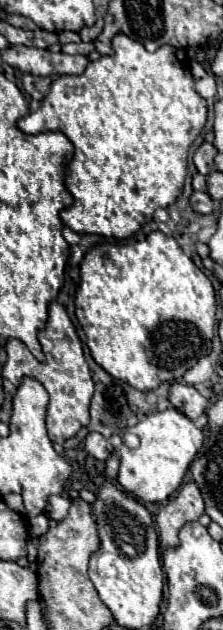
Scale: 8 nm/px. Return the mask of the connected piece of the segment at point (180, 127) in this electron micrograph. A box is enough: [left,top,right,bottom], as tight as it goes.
[18,35,206,239]

